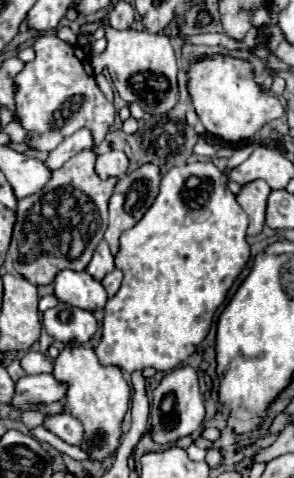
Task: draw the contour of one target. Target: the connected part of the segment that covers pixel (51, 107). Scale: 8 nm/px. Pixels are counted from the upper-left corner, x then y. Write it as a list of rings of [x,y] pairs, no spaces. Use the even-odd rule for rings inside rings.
[[[42,34],[34,42],[36,60],[28,62],[24,70],[16,76],[16,118],[28,130],[26,144],[34,150],[50,152],[54,150],[66,136],[74,134],[84,126],[112,126],[114,122],[114,106],[104,98],[94,80],[94,70],[90,66],[90,56],[80,46],[70,46],[62,42],[56,34]]]

